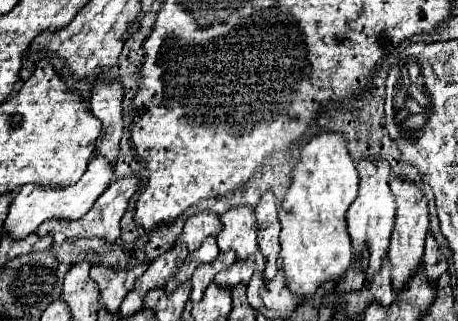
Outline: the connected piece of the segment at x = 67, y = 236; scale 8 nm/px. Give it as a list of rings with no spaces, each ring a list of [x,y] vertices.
[[[135,174],[117,178],[109,184],[107,192],[103,192],[103,196],[99,196],[99,200],[95,202],[95,208],[91,208],[91,212],[87,212],[87,216],[81,216],[79,220],[45,220],[43,226],[37,230],[37,234],[39,236],[53,234],[53,238],[55,238],[53,244],[61,244],[65,240],[75,240],[75,238],[93,238],[93,236],[105,238],[107,242],[115,242],[121,234],[119,222],[127,210],[131,196],[137,192],[137,188],[139,188],[139,178]]]

